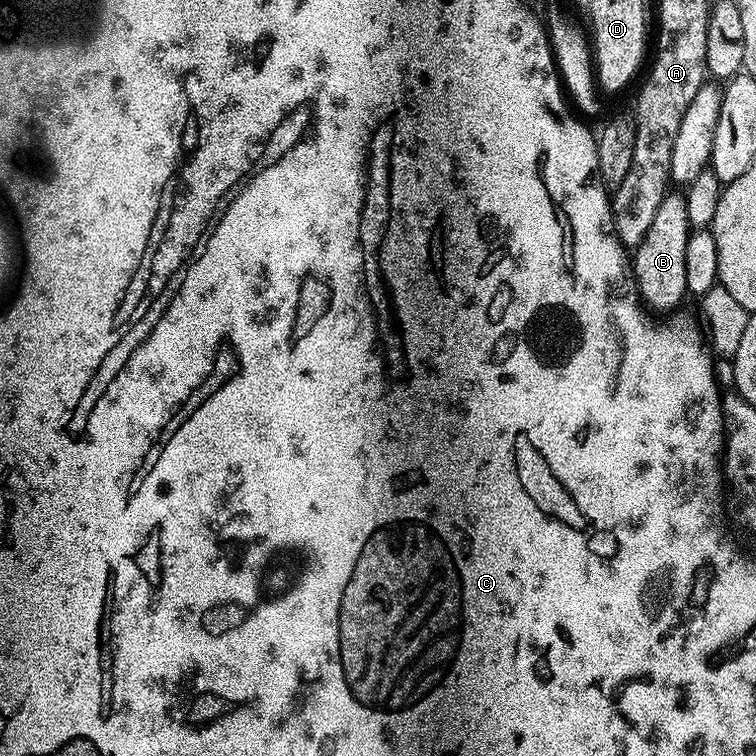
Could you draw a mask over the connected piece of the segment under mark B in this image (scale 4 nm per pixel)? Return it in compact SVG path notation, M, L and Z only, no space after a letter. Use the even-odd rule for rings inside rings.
M672 190L664 195L662 202L658 206L658 211L654 214L654 222L650 222L650 230L646 230L642 242L635 245L634 248L634 252L636 252L636 260L634 256L634 284L638 289L639 295L643 298L649 309L657 308L660 312L669 311L668 313L673 311L671 308L683 296L686 296L688 292L688 287L686 286L686 242L688 241L690 225L688 223L688 215L686 214L684 192L676 191L678 192Z

